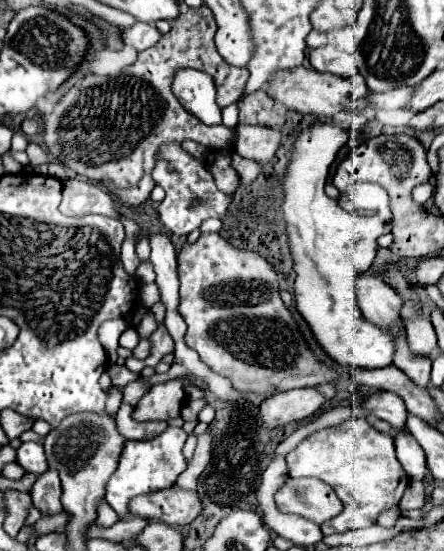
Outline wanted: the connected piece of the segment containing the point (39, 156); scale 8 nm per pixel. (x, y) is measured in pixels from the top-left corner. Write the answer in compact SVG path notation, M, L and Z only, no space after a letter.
M29 143L27 155L29 155L29 167L31 169L35 169L37 165L43 165L43 163L49 163L49 153L37 143Z

